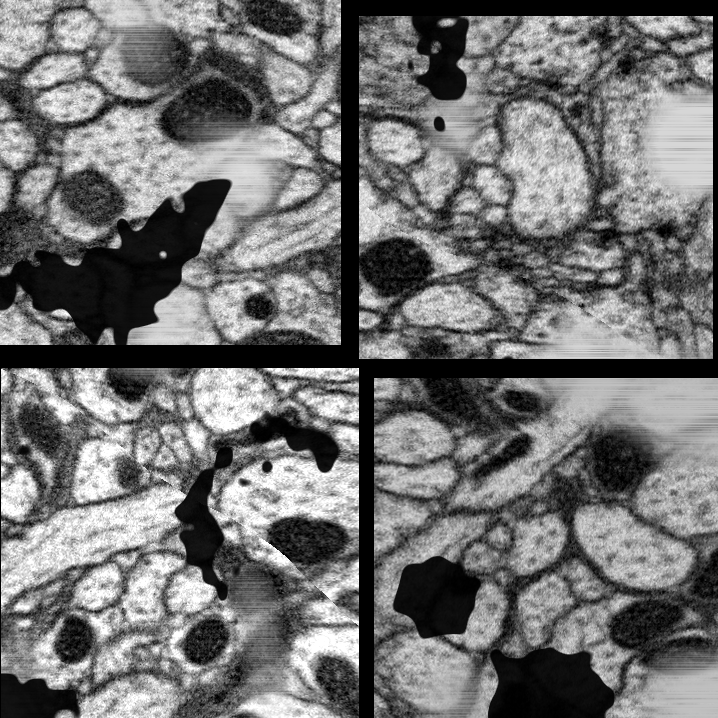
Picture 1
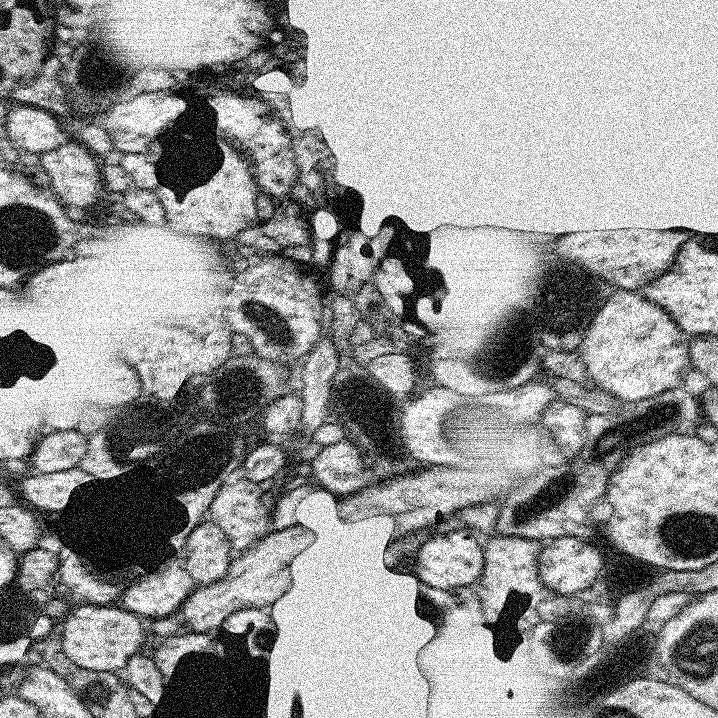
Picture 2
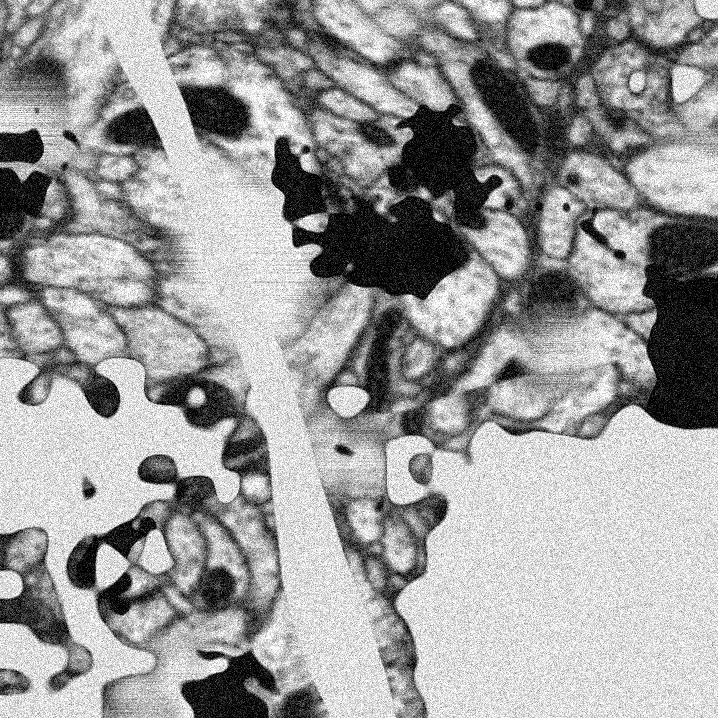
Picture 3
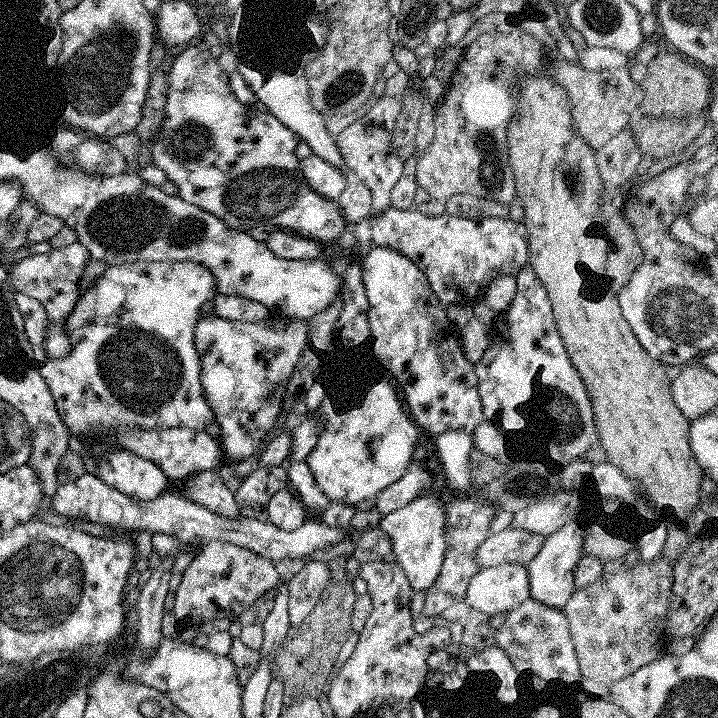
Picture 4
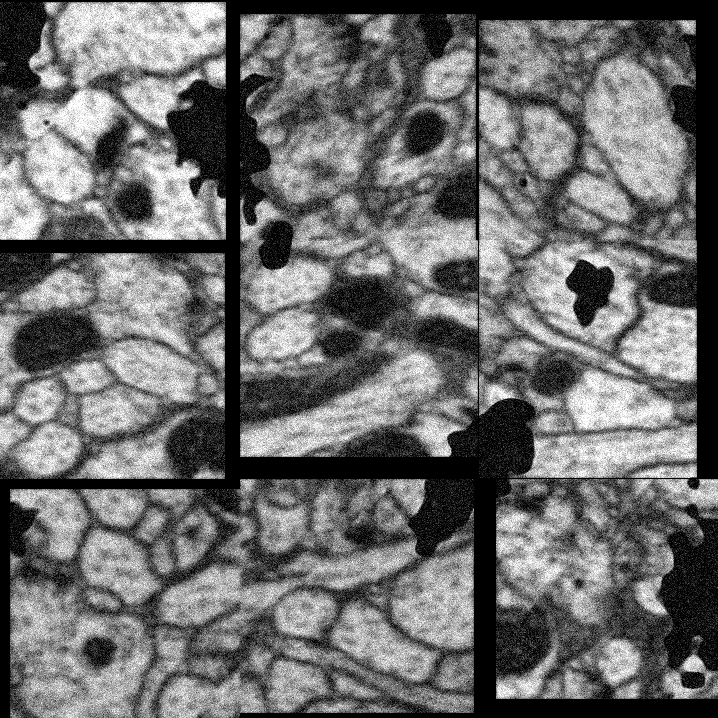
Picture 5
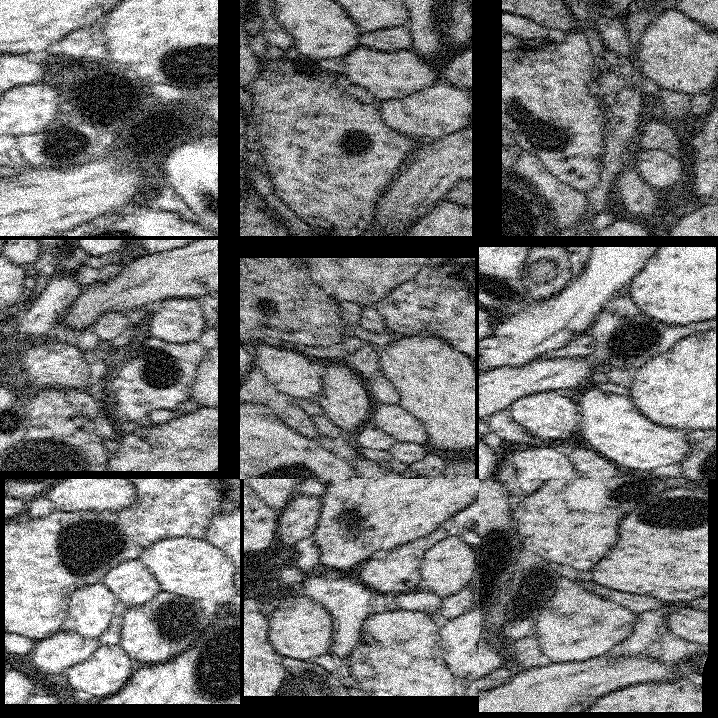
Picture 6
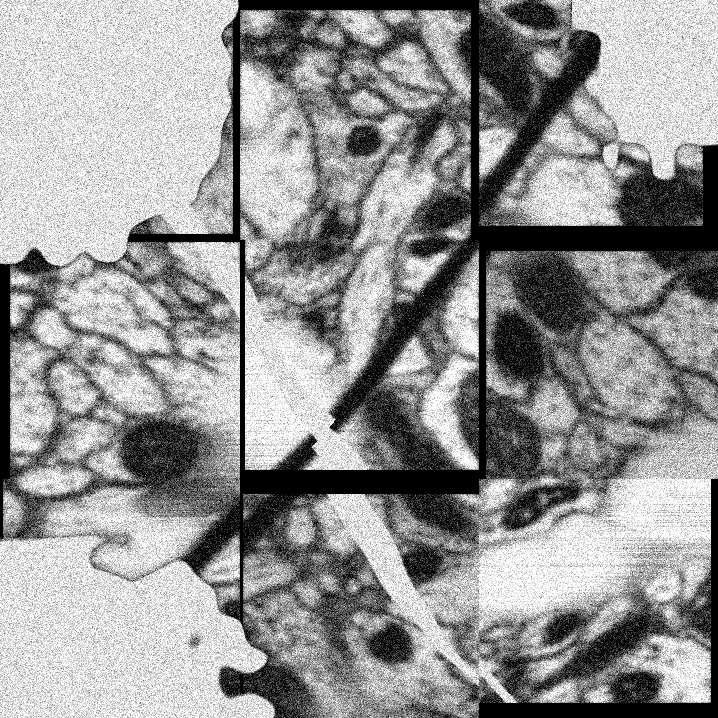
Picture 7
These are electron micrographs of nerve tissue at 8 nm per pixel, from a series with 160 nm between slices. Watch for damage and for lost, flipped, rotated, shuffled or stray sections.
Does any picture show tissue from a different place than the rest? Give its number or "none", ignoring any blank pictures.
4

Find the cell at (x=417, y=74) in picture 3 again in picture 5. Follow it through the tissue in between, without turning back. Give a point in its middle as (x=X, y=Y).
(x=120, y=562)

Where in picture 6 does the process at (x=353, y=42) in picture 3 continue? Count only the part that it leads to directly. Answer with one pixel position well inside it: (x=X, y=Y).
(x=322, y=28)

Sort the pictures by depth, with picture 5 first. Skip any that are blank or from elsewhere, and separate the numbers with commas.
5, 6, 1, 2, 7, 3

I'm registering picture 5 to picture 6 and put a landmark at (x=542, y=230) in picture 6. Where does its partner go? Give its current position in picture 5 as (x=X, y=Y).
(x=548, y=656)

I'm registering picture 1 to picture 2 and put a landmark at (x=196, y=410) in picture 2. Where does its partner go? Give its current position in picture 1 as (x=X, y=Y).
(x=193, y=71)

